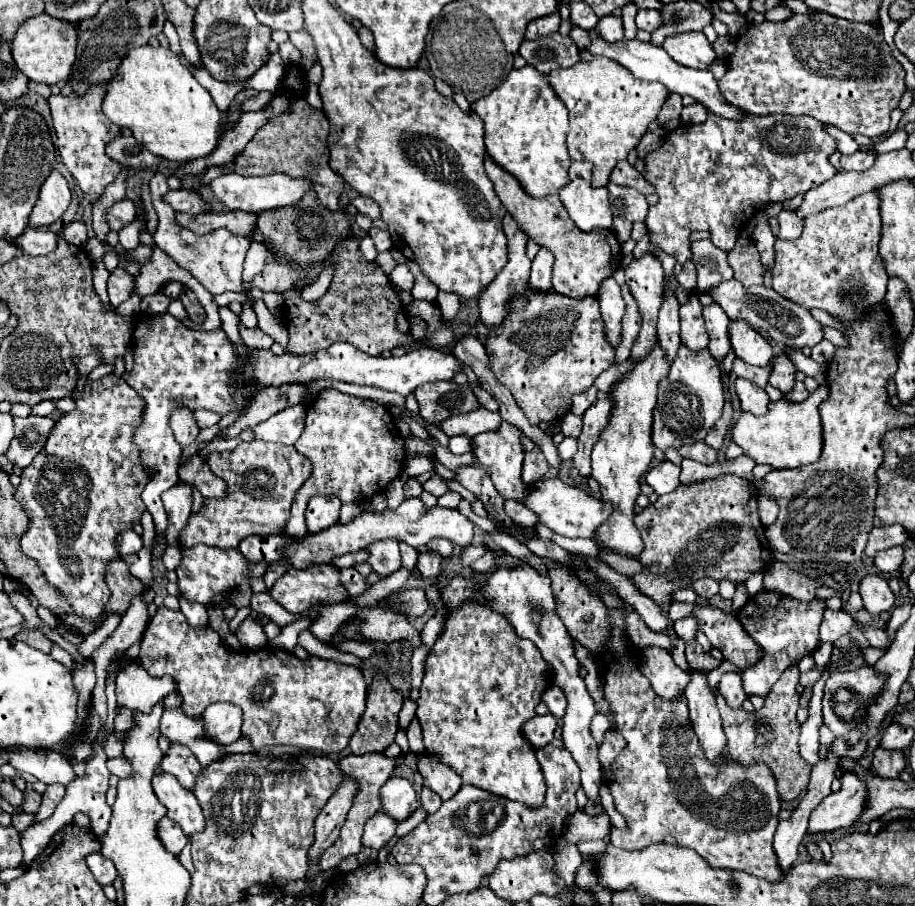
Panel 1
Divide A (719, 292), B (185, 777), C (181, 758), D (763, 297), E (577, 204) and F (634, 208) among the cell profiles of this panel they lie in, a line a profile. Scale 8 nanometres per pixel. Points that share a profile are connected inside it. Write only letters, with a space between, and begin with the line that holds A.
A D
B C
E
F

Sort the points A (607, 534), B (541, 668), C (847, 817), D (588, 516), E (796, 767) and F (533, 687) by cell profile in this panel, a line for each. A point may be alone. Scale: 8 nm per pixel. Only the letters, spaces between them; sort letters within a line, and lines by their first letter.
A
B F
C
D
E

